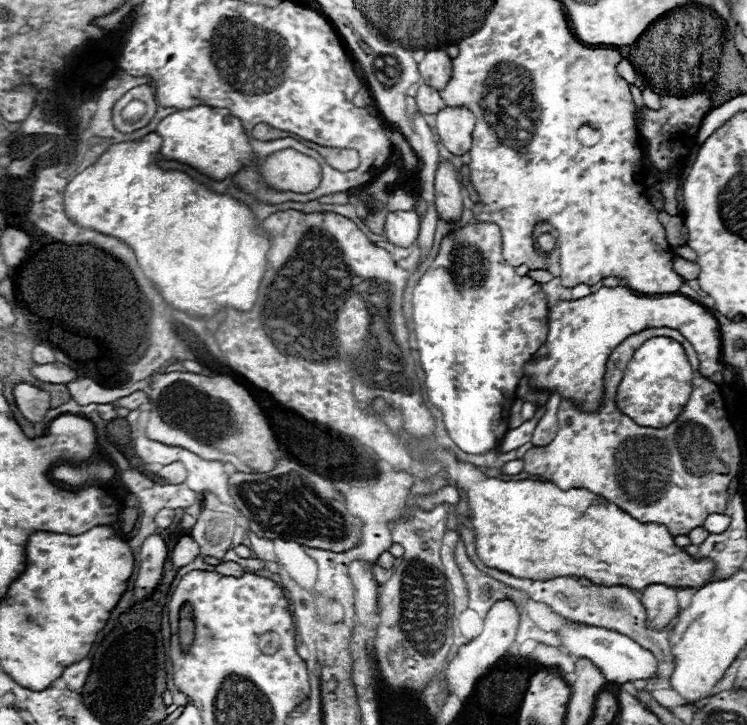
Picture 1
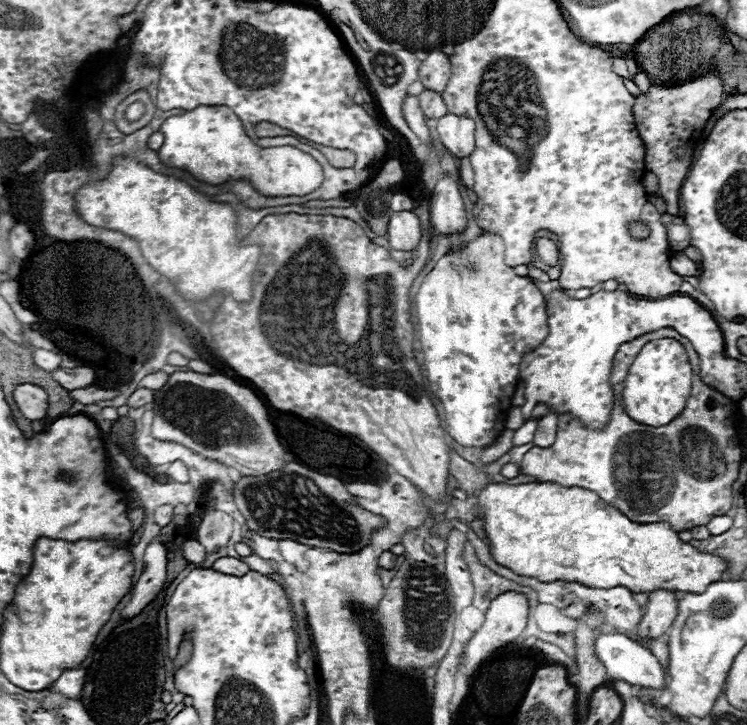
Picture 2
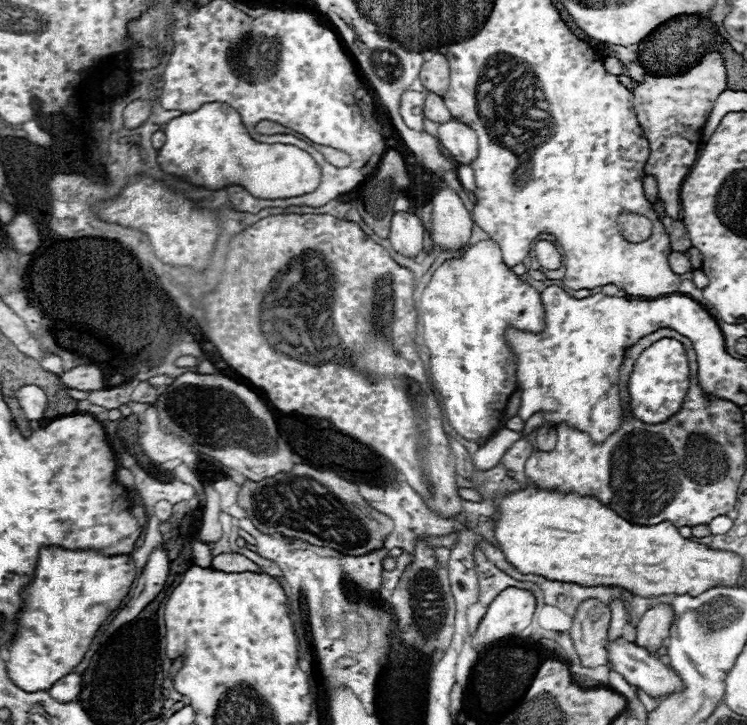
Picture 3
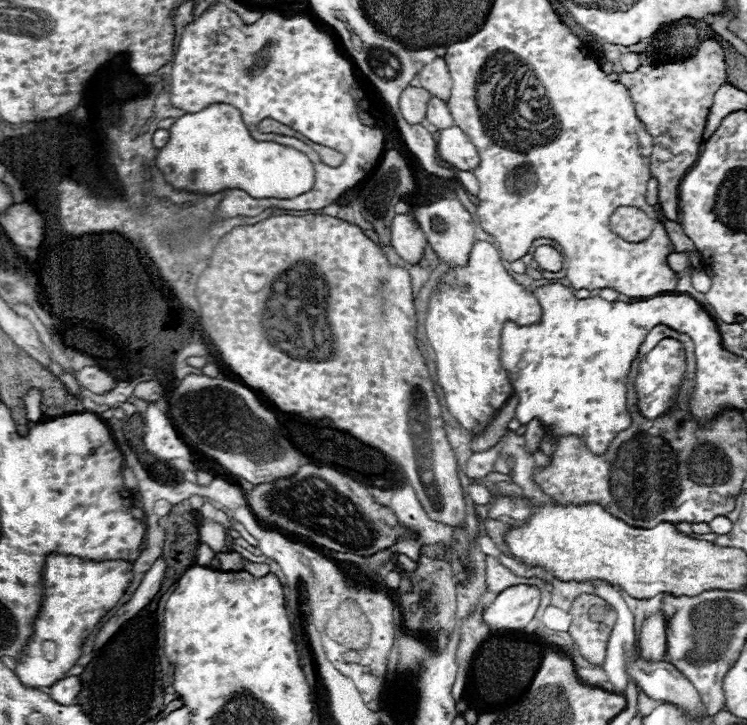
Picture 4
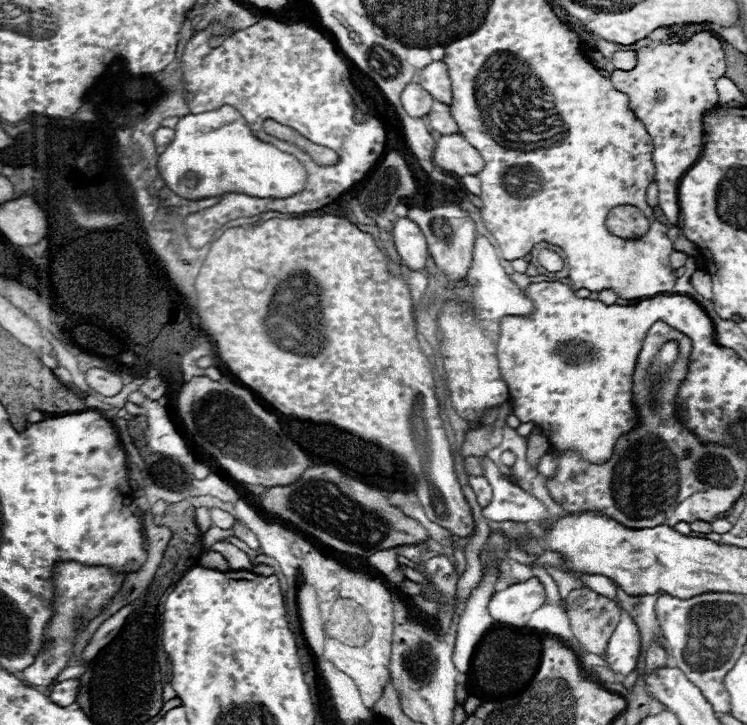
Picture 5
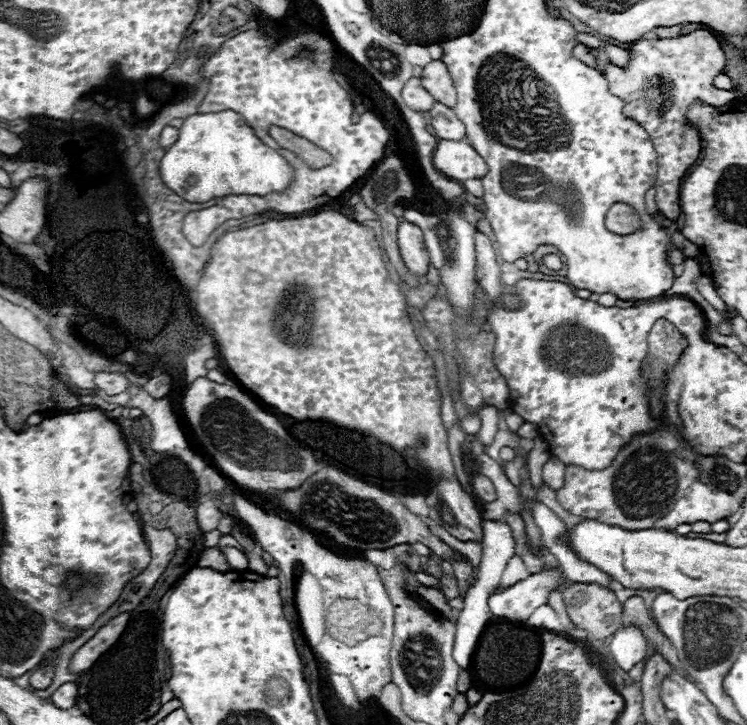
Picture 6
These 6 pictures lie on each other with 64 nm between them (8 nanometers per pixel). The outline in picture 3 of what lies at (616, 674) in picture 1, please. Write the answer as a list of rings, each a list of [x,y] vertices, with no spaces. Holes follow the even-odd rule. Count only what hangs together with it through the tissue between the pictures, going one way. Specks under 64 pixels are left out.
[[[624,638],[606,646],[608,658],[618,674],[622,674],[628,684],[638,686],[648,696],[660,698],[684,690],[682,678],[658,656],[650,656],[644,648]]]

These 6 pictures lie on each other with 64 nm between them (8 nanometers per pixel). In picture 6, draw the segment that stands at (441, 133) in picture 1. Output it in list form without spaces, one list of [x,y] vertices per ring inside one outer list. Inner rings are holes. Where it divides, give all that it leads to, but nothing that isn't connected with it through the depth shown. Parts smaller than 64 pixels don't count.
[[[440,140],[438,148],[434,152],[434,166],[458,180],[474,180],[474,178],[484,178],[488,174],[488,166],[482,160],[482,156],[466,142],[452,142],[452,140]]]

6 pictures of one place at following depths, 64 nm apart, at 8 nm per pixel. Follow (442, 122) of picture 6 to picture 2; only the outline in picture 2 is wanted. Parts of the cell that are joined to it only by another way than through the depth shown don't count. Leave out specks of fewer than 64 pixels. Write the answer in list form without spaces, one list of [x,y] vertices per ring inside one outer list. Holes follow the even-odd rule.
[[[424,90],[420,94],[420,108],[426,118],[442,118],[448,114],[448,108],[446,108],[442,96],[432,90]]]

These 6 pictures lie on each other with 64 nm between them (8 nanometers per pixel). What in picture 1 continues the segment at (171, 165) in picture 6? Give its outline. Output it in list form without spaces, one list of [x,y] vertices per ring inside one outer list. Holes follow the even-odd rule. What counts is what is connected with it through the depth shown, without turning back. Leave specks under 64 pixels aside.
[[[194,106],[190,110],[178,110],[160,122],[156,132],[162,136],[162,158],[188,164],[214,180],[224,180],[256,160],[240,120],[226,108]],[[292,148],[270,154],[262,160],[258,170],[268,188],[282,192],[306,194],[318,188],[322,180],[320,164],[314,158]]]

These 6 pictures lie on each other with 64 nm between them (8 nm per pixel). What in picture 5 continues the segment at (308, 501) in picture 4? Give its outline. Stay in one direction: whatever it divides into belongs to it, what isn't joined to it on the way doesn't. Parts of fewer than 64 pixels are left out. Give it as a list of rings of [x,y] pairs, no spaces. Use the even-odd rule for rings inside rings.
[[[314,466],[308,468],[302,480],[290,486],[268,488],[262,496],[258,496],[260,508],[278,516],[286,524],[296,530],[312,536],[314,540],[346,554],[370,556],[372,552],[400,546],[400,544],[418,544],[428,542],[428,532],[424,526],[408,518],[400,508],[388,502],[376,488],[370,488],[346,474],[342,474],[334,466]]]

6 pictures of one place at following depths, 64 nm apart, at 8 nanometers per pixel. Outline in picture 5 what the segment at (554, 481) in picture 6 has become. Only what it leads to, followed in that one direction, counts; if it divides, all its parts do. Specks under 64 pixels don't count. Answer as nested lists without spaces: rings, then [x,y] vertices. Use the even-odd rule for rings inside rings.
[[[544,456],[538,464],[538,472],[544,476],[544,478],[552,478],[558,470],[558,458],[556,456]]]

